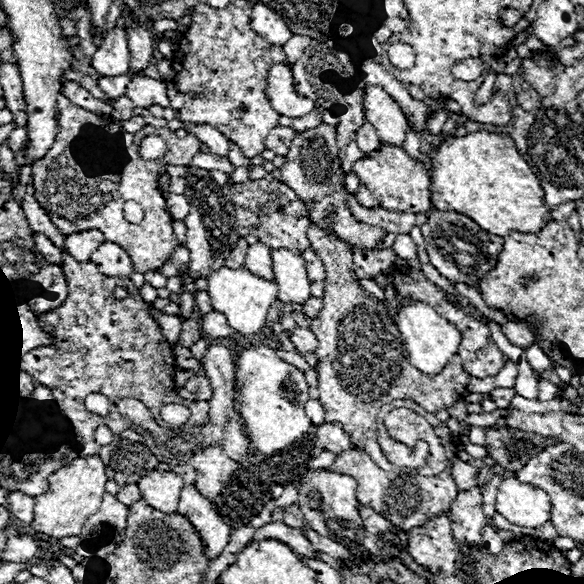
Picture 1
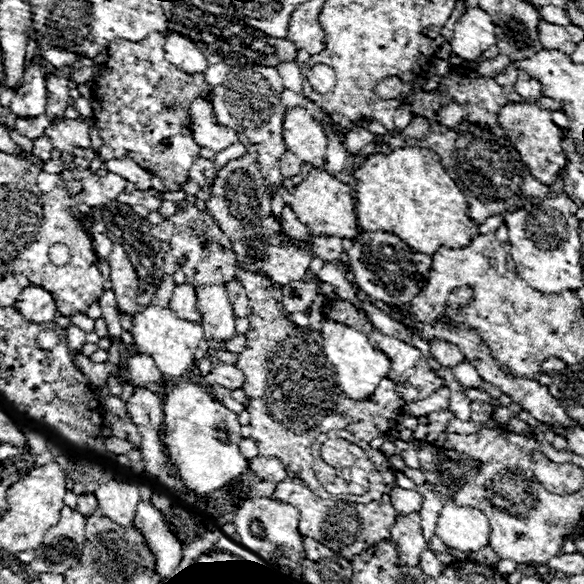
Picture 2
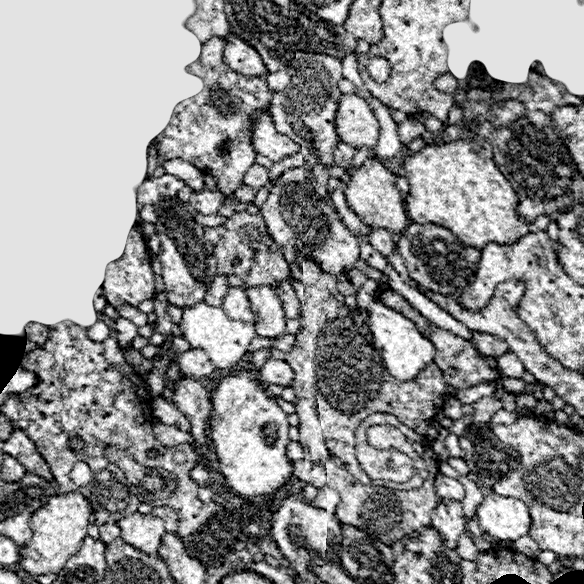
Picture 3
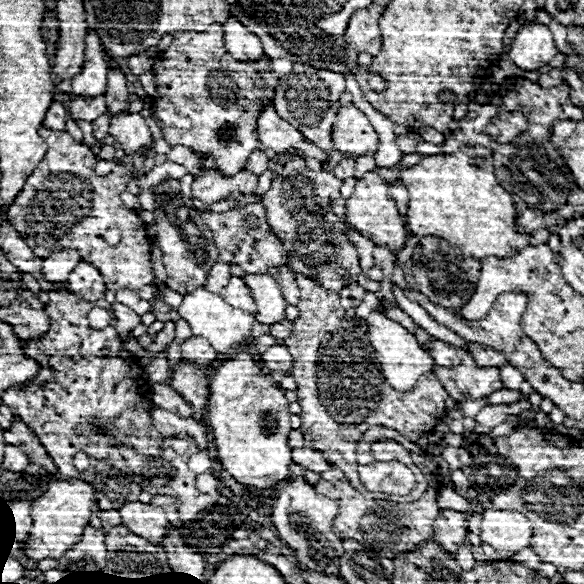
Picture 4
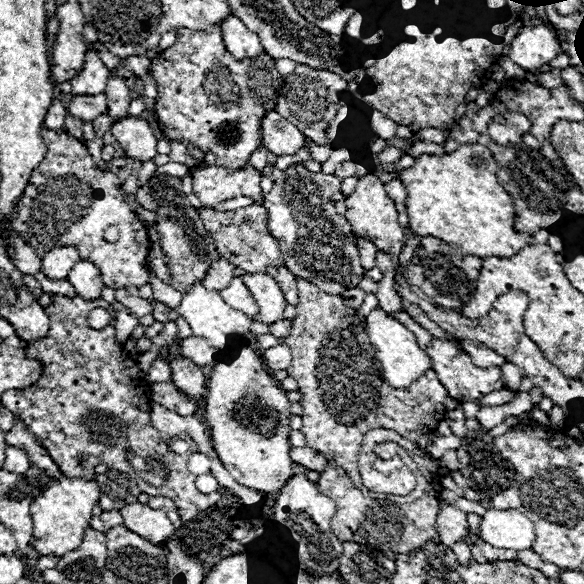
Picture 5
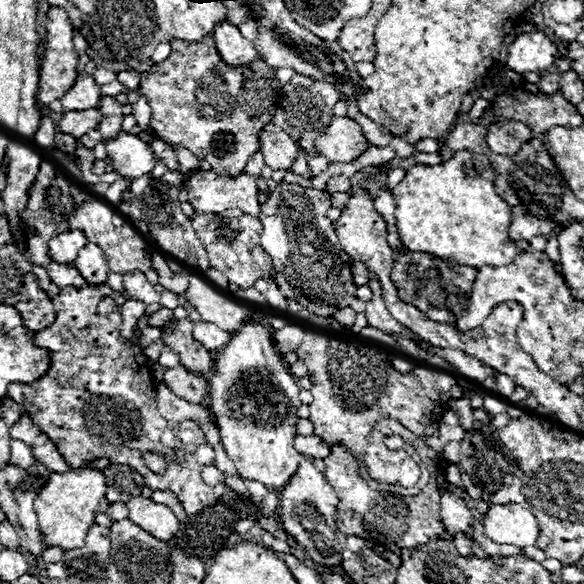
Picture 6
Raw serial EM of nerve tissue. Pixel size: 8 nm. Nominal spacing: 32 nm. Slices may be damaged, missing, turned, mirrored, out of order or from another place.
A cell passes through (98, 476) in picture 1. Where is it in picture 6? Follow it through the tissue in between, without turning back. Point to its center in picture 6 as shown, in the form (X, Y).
(67, 507)

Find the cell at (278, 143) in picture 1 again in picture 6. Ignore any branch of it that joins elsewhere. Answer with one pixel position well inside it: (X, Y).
(255, 166)

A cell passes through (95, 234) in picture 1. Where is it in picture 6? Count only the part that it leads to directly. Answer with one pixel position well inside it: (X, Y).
(65, 248)

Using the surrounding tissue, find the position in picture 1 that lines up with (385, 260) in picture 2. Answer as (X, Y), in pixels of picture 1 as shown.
(457, 240)

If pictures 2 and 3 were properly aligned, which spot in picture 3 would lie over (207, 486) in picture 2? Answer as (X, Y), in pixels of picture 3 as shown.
(250, 488)

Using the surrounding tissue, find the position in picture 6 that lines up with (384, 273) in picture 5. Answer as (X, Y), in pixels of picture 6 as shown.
(374, 291)

